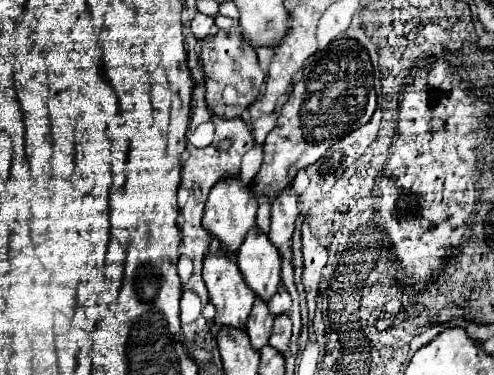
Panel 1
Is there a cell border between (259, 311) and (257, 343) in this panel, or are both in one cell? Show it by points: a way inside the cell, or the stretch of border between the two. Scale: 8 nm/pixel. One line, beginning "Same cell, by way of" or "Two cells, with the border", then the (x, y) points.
Same cell, by way of (260, 341)

